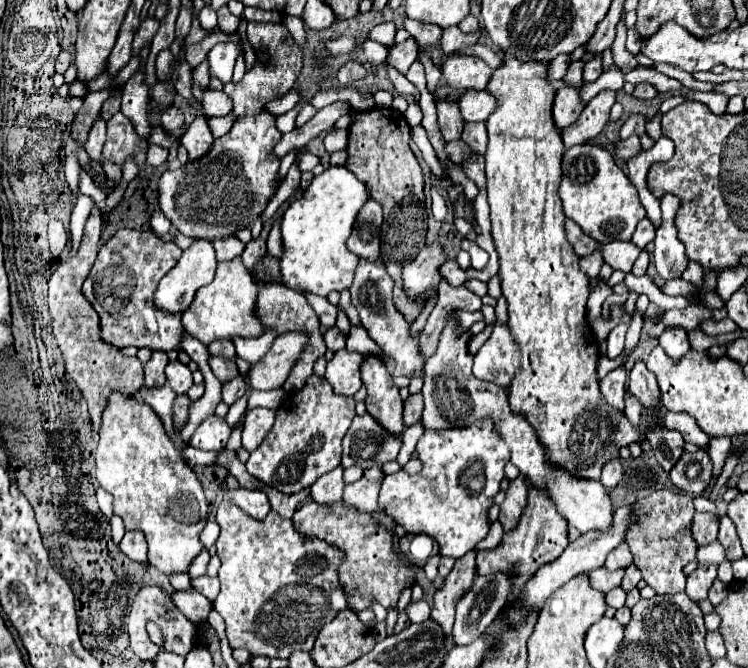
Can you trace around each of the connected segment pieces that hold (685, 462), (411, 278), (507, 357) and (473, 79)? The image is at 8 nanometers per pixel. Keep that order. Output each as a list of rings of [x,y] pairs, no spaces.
[[[697,450],[697,452],[683,452],[679,462],[673,466],[669,472],[671,482],[685,492],[695,492],[701,494],[703,488],[711,480],[711,458],[707,450]]]
[[[435,242],[433,246],[425,246],[421,250],[421,254],[415,256],[415,260],[411,260],[405,270],[403,270],[403,286],[409,292],[409,296],[425,296],[429,286],[437,286],[439,284],[439,274],[437,268],[445,262],[445,254],[439,248],[439,242]]]
[[[497,322],[491,338],[475,354],[473,374],[481,380],[489,380],[507,388],[511,378],[517,374],[517,362],[519,354],[511,330],[505,324]]]
[[[451,54],[441,66],[441,74],[451,88],[485,90],[491,78],[491,68],[477,56]]]

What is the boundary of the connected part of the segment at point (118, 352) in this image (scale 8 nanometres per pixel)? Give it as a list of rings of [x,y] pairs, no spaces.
[[[95,208],[91,218],[85,224],[85,234],[81,246],[75,256],[65,260],[49,278],[49,314],[53,318],[53,334],[63,352],[63,360],[69,376],[77,382],[83,398],[89,404],[89,412],[93,418],[93,434],[101,426],[101,412],[105,408],[107,396],[113,390],[121,390],[123,394],[135,394],[143,386],[143,364],[137,356],[123,354],[123,348],[113,346],[101,338],[99,316],[93,306],[81,294],[81,286],[93,268],[99,250],[99,234],[101,234],[101,210]]]

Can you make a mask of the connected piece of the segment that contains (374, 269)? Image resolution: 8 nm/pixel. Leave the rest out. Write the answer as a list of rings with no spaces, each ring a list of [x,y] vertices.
[[[359,260],[355,278],[353,278],[353,286],[351,290],[351,302],[357,308],[359,316],[361,316],[361,324],[367,328],[369,336],[381,346],[383,354],[391,360],[395,360],[395,370],[393,376],[407,376],[407,378],[423,378],[425,372],[425,356],[419,348],[419,338],[421,332],[417,336],[411,336],[411,324],[405,320],[405,316],[397,310],[397,306],[393,304],[393,280],[387,274],[385,266],[381,260],[377,262],[367,262],[367,260]]]

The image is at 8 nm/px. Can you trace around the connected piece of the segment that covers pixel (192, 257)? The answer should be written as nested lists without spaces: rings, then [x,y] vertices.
[[[193,240],[193,244],[187,250],[183,250],[183,256],[179,258],[177,266],[173,270],[169,270],[169,274],[165,274],[163,280],[159,282],[157,294],[155,294],[155,304],[159,308],[163,308],[165,312],[187,310],[195,292],[213,280],[215,268],[217,268],[217,260],[215,260],[213,244],[209,240]]]

